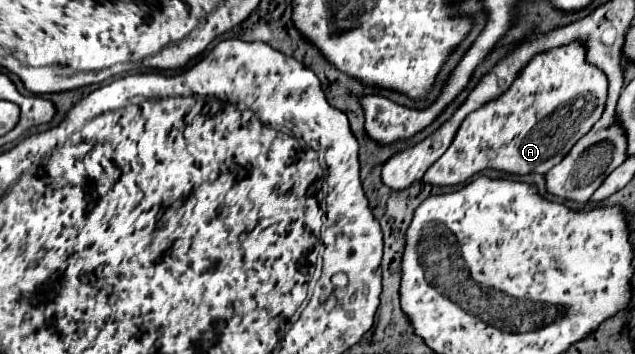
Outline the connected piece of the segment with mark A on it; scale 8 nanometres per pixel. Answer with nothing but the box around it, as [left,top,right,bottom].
[425,41,607,185]

